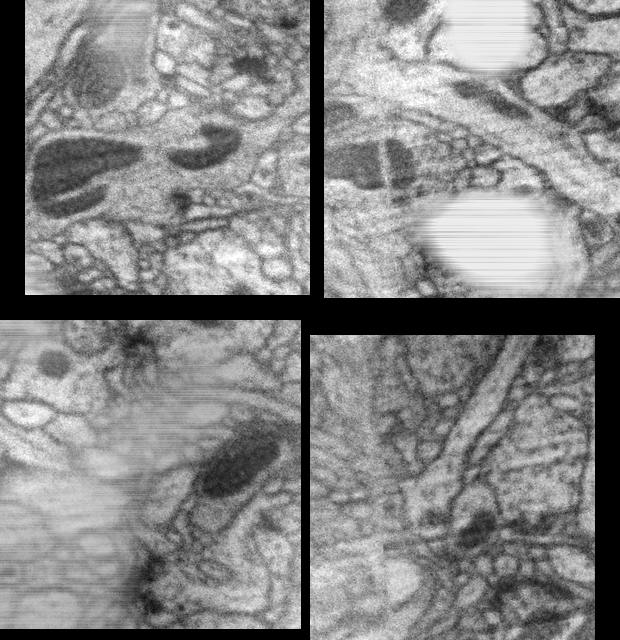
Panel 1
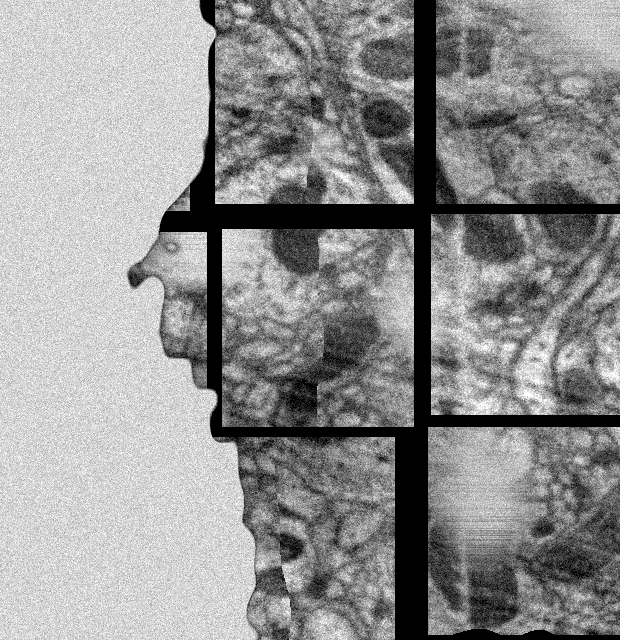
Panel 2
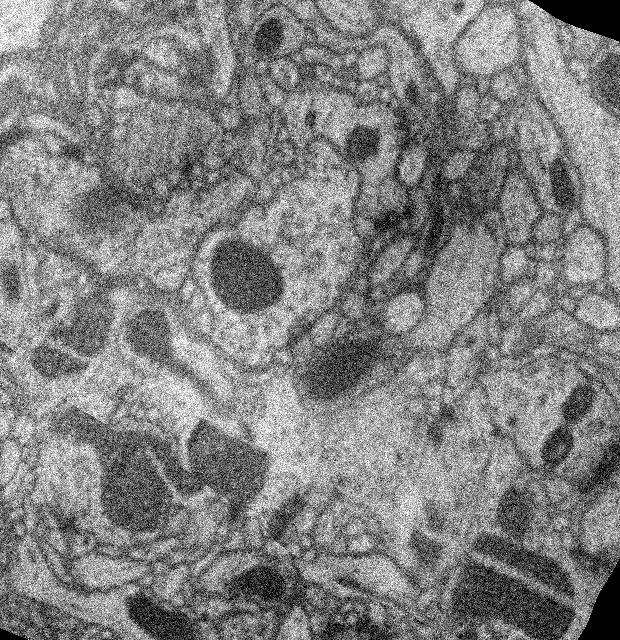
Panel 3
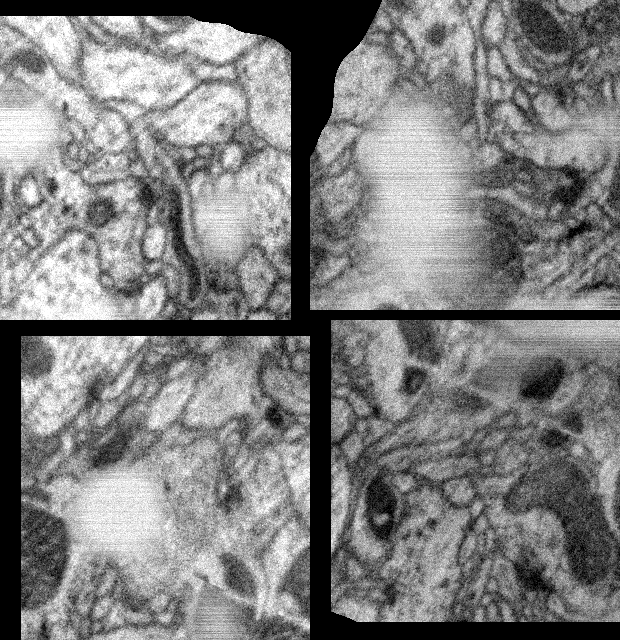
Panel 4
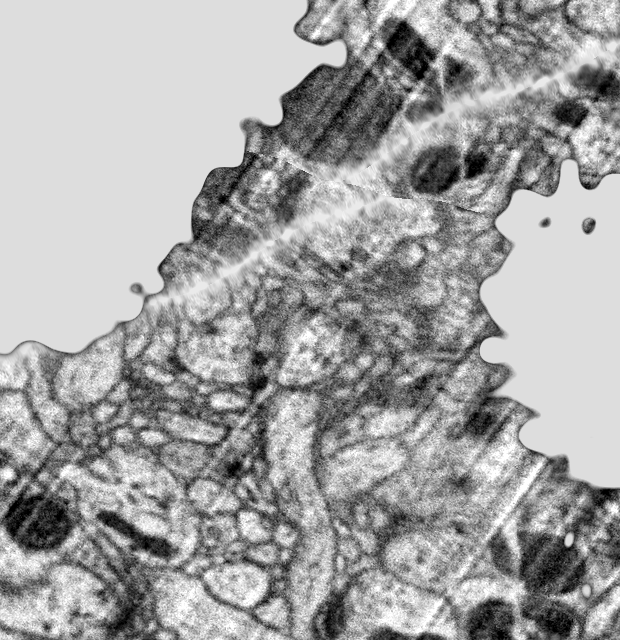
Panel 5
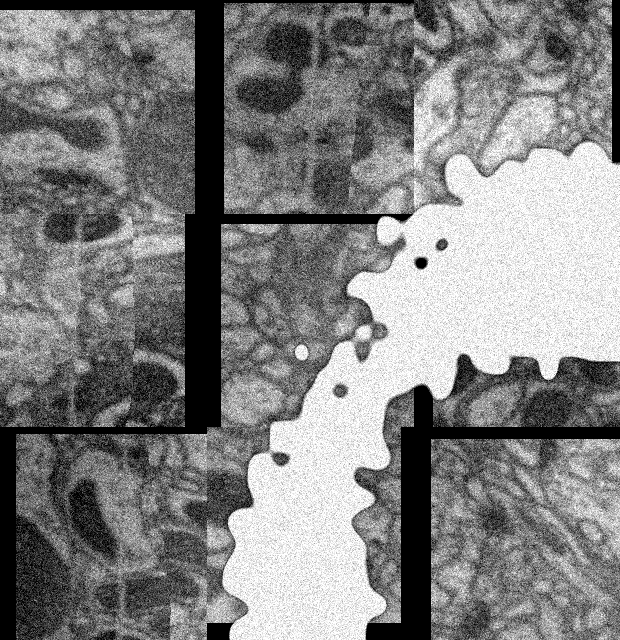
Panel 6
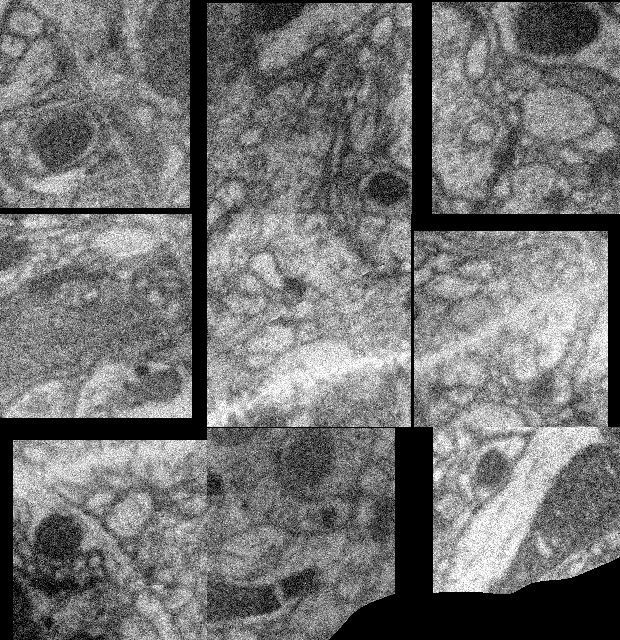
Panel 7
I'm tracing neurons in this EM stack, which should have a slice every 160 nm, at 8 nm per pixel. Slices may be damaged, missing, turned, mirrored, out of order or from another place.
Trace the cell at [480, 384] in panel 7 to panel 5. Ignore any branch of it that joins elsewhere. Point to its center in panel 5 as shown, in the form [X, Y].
[216, 531]

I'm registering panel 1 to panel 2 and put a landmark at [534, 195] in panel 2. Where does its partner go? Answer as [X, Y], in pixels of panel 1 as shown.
[466, 286]

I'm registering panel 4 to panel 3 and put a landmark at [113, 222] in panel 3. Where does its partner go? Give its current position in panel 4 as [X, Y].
[502, 271]

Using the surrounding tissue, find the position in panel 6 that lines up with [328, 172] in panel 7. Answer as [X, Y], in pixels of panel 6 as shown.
[570, 528]

